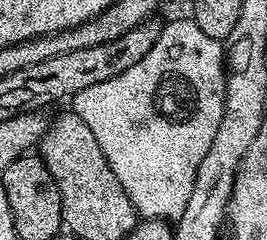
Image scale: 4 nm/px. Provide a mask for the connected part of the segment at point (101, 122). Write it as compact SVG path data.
M187 17L168 22L161 37L157 37L157 45L153 45L133 69L125 69L125 73L101 81L101 85L89 85L89 89L81 89L81 93L73 97L75 114L83 118L93 137L97 137L97 145L101 145L101 153L105 153L109 169L113 169L117 181L121 181L121 189L125 189L143 219L177 221L185 213L189 193L193 193L197 165L201 165L201 157L209 153L209 145L213 145L213 137L217 137L217 127L225 113L226 76L224 44L205 37L205 33L197 29L194 18Z

